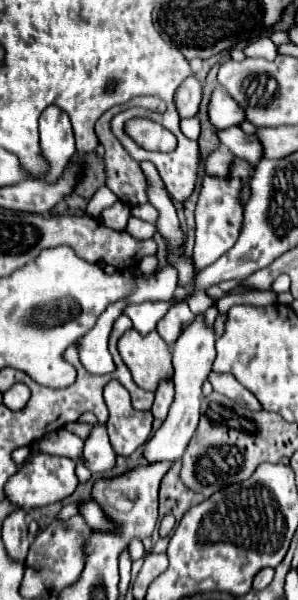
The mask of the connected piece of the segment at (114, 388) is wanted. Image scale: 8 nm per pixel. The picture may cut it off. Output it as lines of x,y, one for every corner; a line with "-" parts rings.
111,380
105,386
105,402
109,408
109,420
105,426
111,444
117,454
129,456
149,438
153,416
151,412
133,410
129,392
117,380

